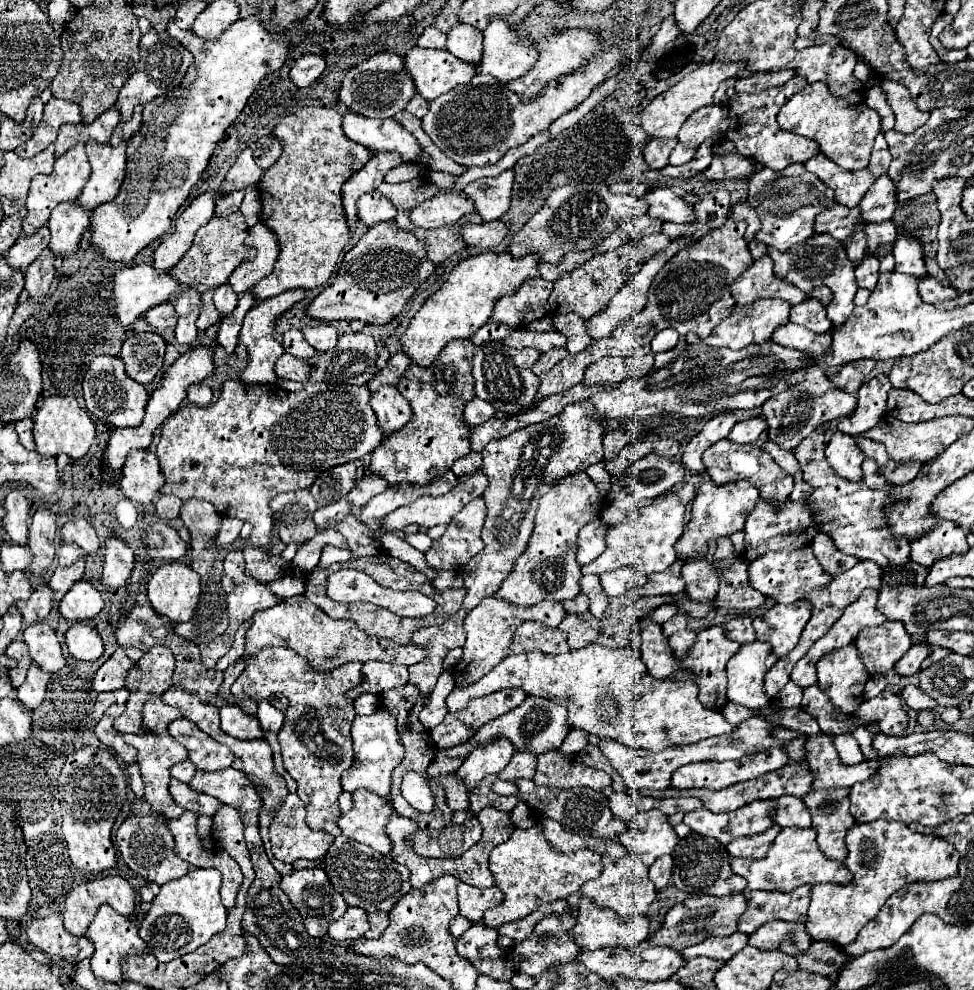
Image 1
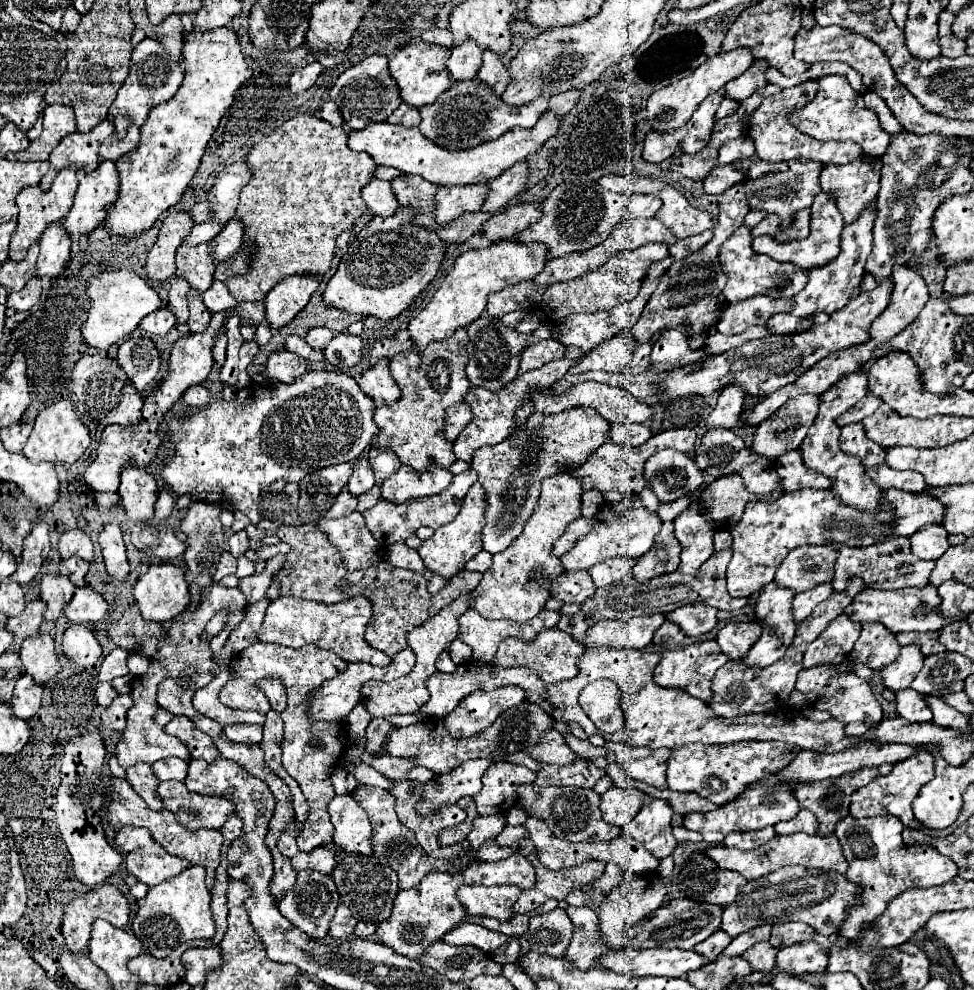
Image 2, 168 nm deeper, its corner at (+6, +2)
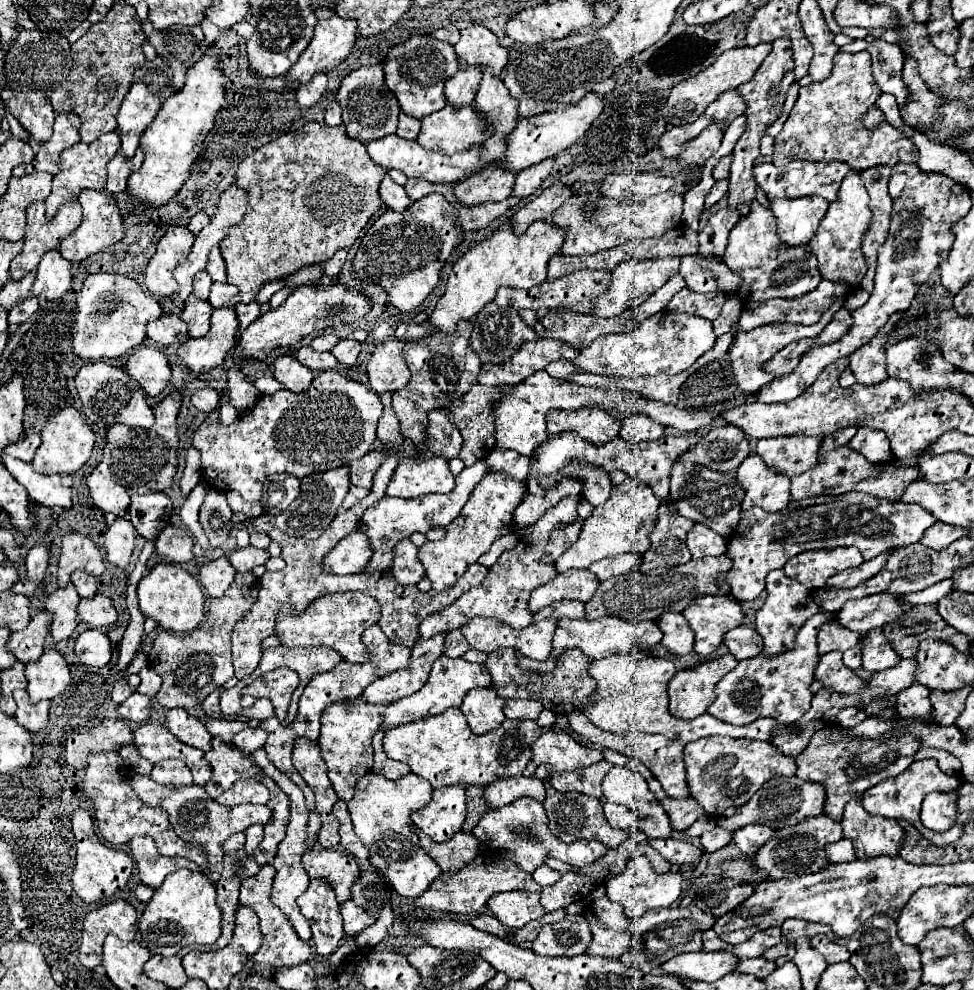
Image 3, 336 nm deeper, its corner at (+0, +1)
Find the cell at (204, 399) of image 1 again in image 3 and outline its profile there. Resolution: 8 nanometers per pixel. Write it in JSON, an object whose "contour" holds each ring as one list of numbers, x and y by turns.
{"contour":[[200,389,192,395,192,405,204,413,214,411,218,403,220,403,220,393,214,389]]}

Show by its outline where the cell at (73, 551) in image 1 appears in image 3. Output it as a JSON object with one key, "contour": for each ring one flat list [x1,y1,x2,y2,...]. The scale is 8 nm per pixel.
{"contour":[[76,571,72,573,72,585,76,587,80,597,92,599,96,595,96,579,84,571]]}

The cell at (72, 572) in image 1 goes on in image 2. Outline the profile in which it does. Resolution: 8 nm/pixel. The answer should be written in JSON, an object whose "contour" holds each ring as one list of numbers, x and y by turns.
{"contour":[[46,574,40,582,40,598,48,604,46,620,56,620,62,616,62,606,72,598,74,584,68,576,62,574]]}

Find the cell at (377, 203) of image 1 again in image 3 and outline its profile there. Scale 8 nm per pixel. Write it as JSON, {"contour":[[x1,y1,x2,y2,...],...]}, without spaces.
{"contour":[[388,175,380,183,380,197,392,211,404,211,412,205,412,201,406,197,406,191,402,185,394,183]]}

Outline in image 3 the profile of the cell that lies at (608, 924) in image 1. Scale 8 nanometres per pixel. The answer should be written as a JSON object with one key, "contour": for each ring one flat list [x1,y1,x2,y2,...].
{"contour":[[640,855,640,857,632,857,632,859,626,863,626,869,624,869,618,877,608,880,605,884,605,889,608,898,615,903,620,903,620,905,626,909,626,915,628,915,630,919,638,919,638,917,644,915,648,909,672,907,672,905,678,901,680,893,682,893,680,885,682,885,680,873,668,871,668,873,658,875,658,873,652,869,650,861,648,861,644,855]]}

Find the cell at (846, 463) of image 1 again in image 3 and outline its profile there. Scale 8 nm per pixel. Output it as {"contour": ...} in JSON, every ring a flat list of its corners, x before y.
{"contour":[[860,427,858,433,848,443,850,449,864,455,870,463,888,463,890,461,890,445,884,431,876,431,870,427]]}

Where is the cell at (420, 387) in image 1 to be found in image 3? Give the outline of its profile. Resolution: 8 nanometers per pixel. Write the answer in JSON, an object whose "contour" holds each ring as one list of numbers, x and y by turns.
{"contour":[[460,321,458,329,454,333,436,331,428,337,408,341,404,347,404,359,408,363,412,377,402,391,394,393,392,409,400,421,402,437,414,439,418,449,422,449,422,443,426,439,428,413,450,405,450,401,468,393,470,387,478,383,480,359,476,357,476,353,470,347,470,333,472,333,470,321]]}

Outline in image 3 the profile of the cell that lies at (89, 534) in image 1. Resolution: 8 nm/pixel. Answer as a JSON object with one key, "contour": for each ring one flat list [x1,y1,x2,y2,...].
{"contour":[[66,533,62,537,62,545,60,545,58,587,66,587,70,583,70,575,78,569,82,569,94,577,98,577,106,571,98,547,88,537,78,535,78,533]]}

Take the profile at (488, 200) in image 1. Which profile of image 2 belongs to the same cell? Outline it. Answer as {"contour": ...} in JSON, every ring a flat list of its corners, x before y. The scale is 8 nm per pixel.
{"contour":[[518,162,514,164,514,168,508,168,506,172,502,172,502,176,496,176,494,180,486,180,488,196,486,196,486,202,482,204,482,212,496,214,524,188,526,176,528,176,526,162]]}

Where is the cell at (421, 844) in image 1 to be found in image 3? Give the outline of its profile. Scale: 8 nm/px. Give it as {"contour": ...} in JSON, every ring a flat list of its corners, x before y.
{"contour":[[484,785,466,787,466,823,462,831,470,833,484,813,488,813,488,803,484,801]]}

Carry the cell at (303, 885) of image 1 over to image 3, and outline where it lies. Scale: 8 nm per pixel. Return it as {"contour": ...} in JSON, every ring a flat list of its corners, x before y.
{"contour":[[310,881,308,891,298,899,298,907,312,927,312,941,318,955,330,955,340,945,342,917,334,889,326,881]]}

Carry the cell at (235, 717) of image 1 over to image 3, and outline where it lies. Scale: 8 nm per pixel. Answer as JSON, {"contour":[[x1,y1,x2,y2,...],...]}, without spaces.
{"contour":[[248,727,240,733,236,733,234,739,232,739,232,743,244,753,252,753,252,751,260,749,264,745,264,741,266,741,266,733,264,733,262,727,256,727,256,729]]}

